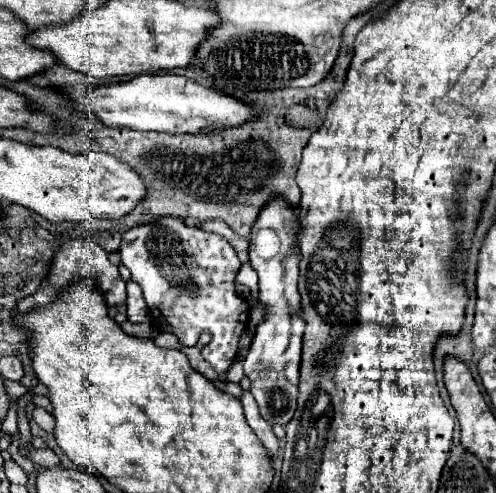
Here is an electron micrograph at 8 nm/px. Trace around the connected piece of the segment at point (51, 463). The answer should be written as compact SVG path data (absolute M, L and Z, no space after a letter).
M30 448L28 458L37 465L47 468L54 468L61 464L59 457L49 448Z

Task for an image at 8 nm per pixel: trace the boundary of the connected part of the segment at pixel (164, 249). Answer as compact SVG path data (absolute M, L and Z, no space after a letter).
M160 218L152 224L140 224L130 228L122 236L120 256L122 264L132 274L132 282L136 282L142 288L144 300L152 316L152 324L160 332L172 332L178 338L178 342L184 346L196 346L200 334L208 330L212 334L212 340L202 348L202 356L206 362L210 362L220 380L226 380L226 372L238 354L240 336L246 328L250 312L248 300L238 296L234 286L242 262L236 250L230 246L230 242L224 236L208 234L200 228L190 228L180 218Z

